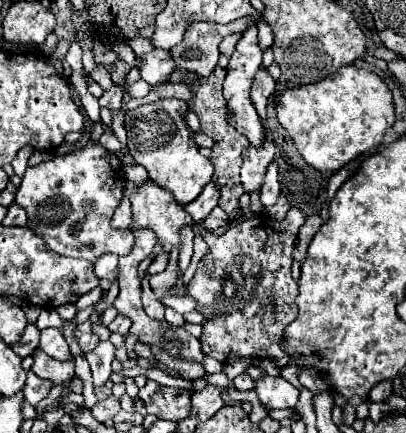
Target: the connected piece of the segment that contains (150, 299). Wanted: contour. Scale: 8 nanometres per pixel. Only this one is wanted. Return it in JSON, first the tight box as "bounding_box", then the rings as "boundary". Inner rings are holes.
{"bounding_box":[143,284,165,320],"boundary":[[[143,284],[143,310],[147,312],[149,318],[163,320],[165,306],[155,298],[155,294],[153,294],[153,290],[149,288],[149,284]]]}

